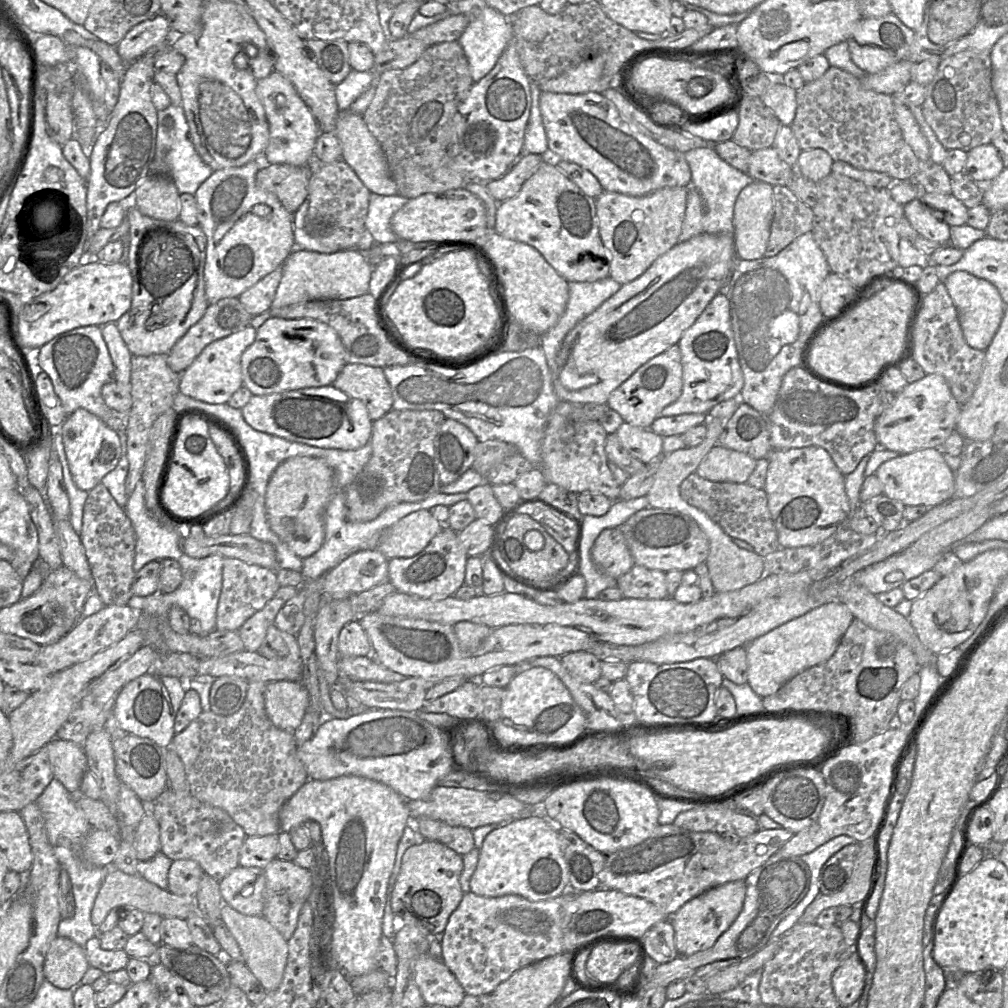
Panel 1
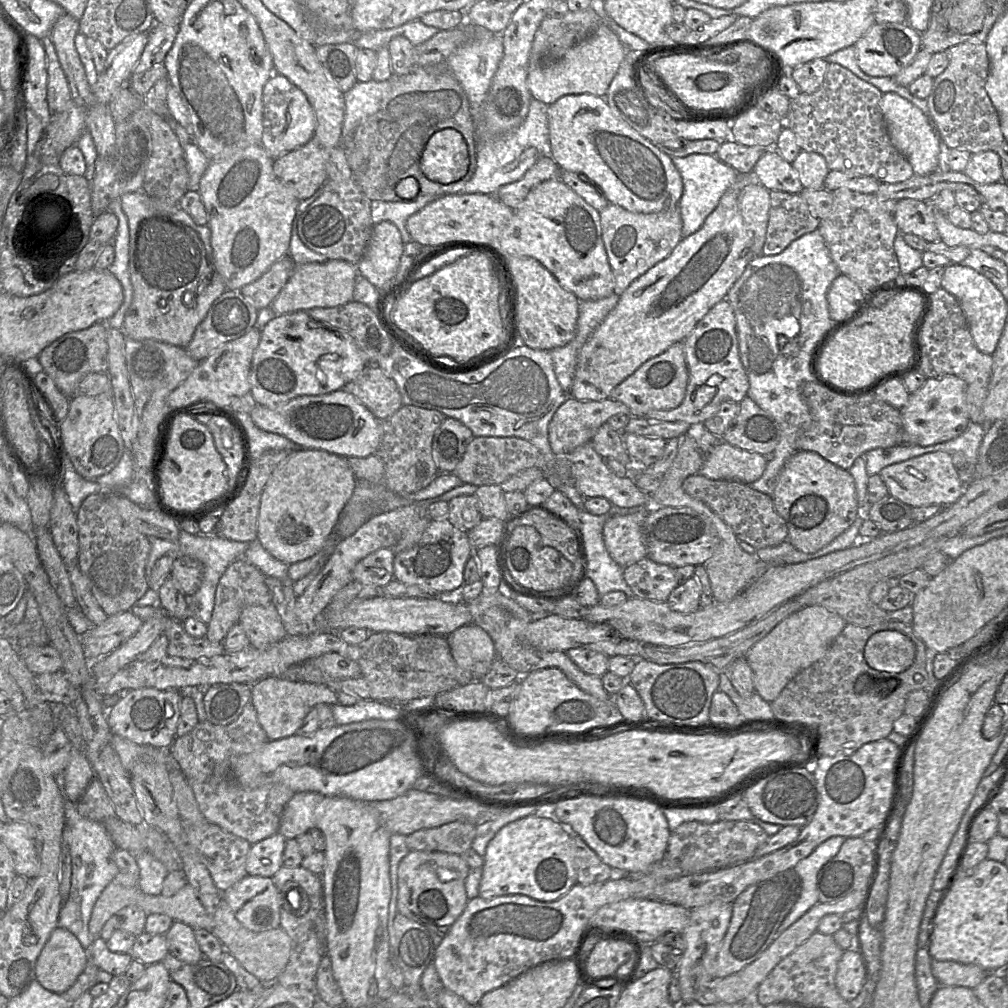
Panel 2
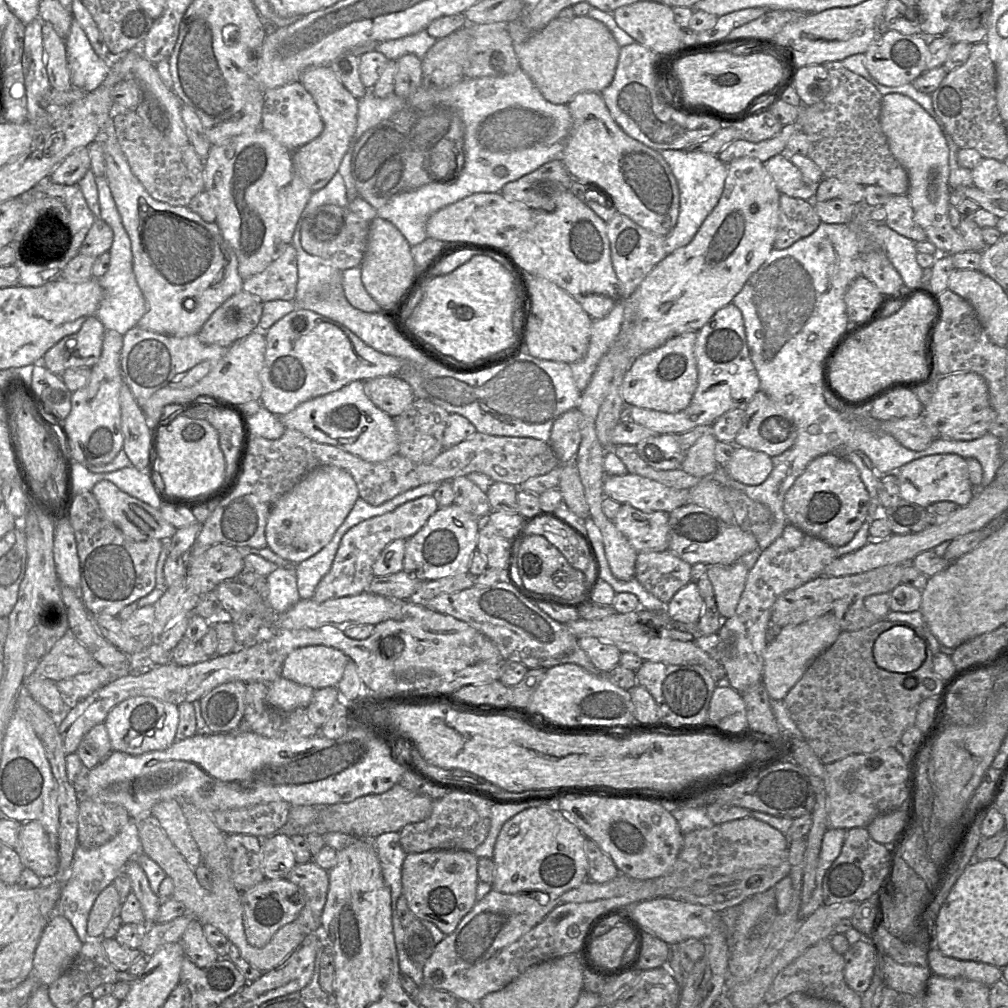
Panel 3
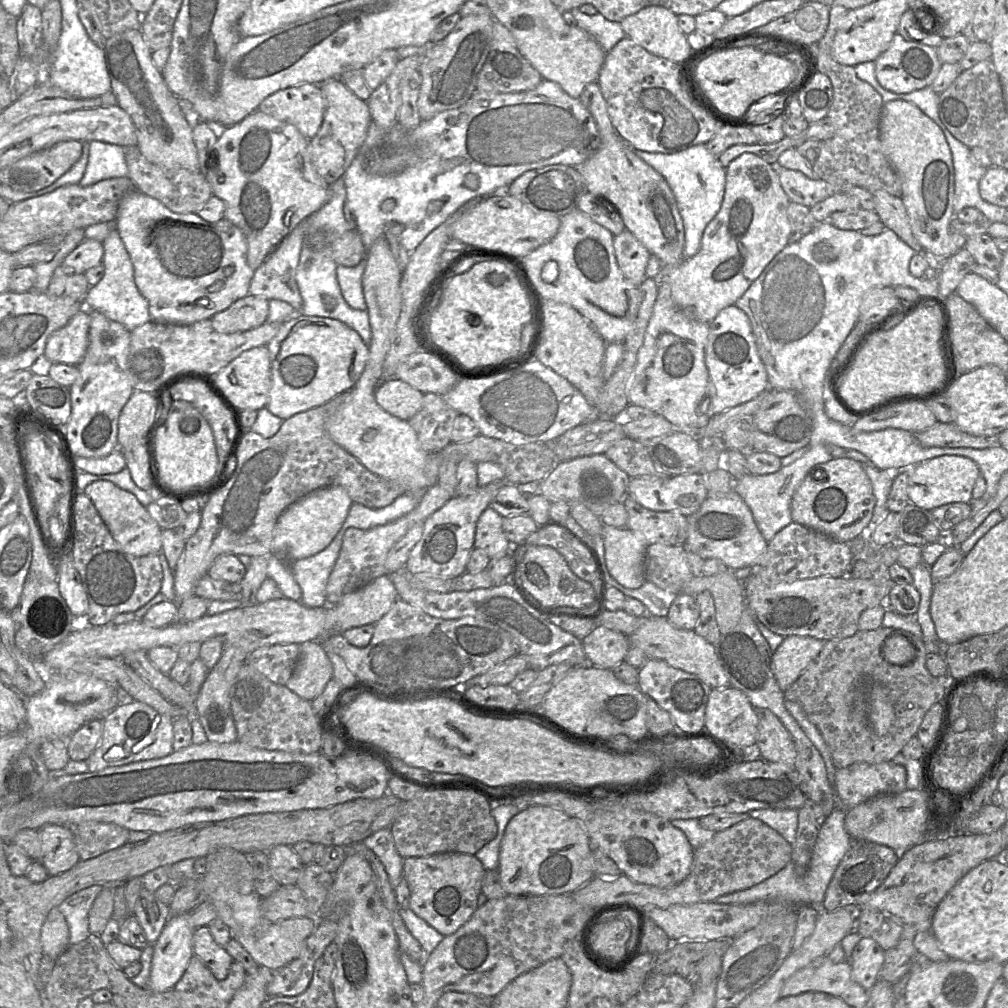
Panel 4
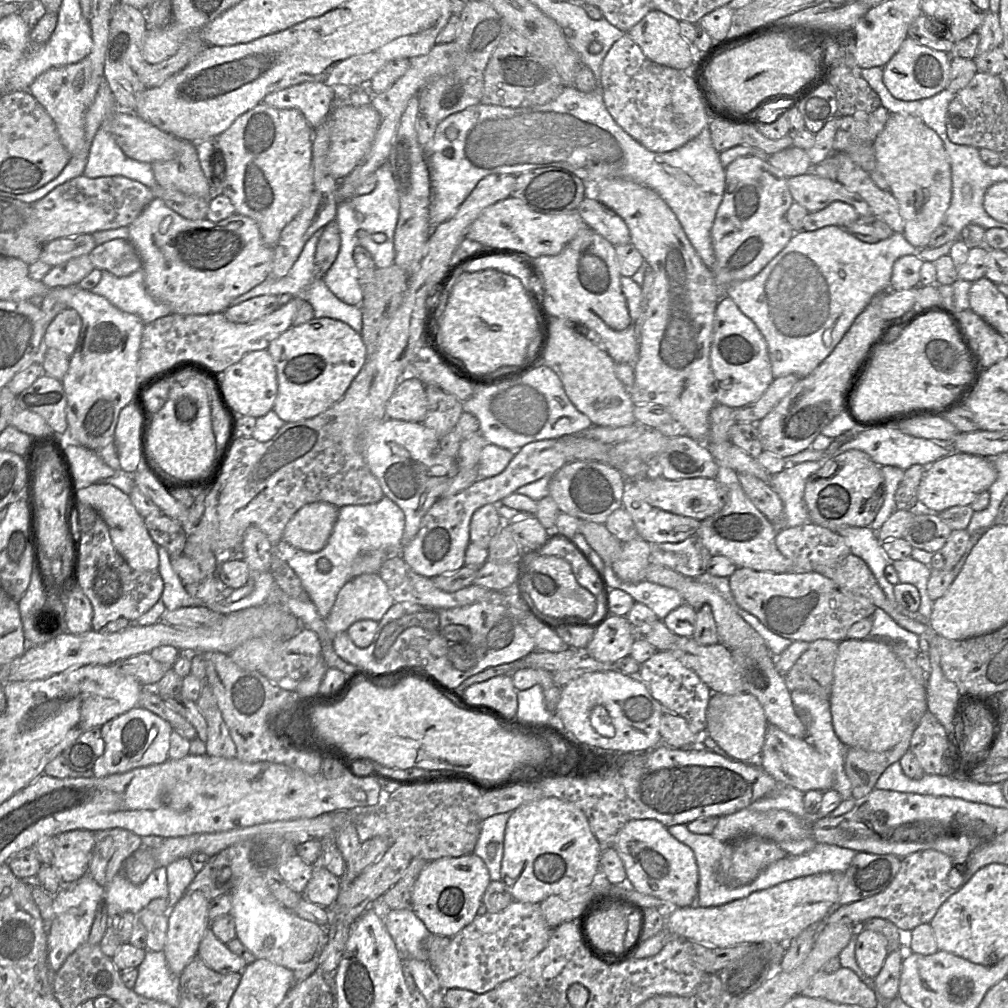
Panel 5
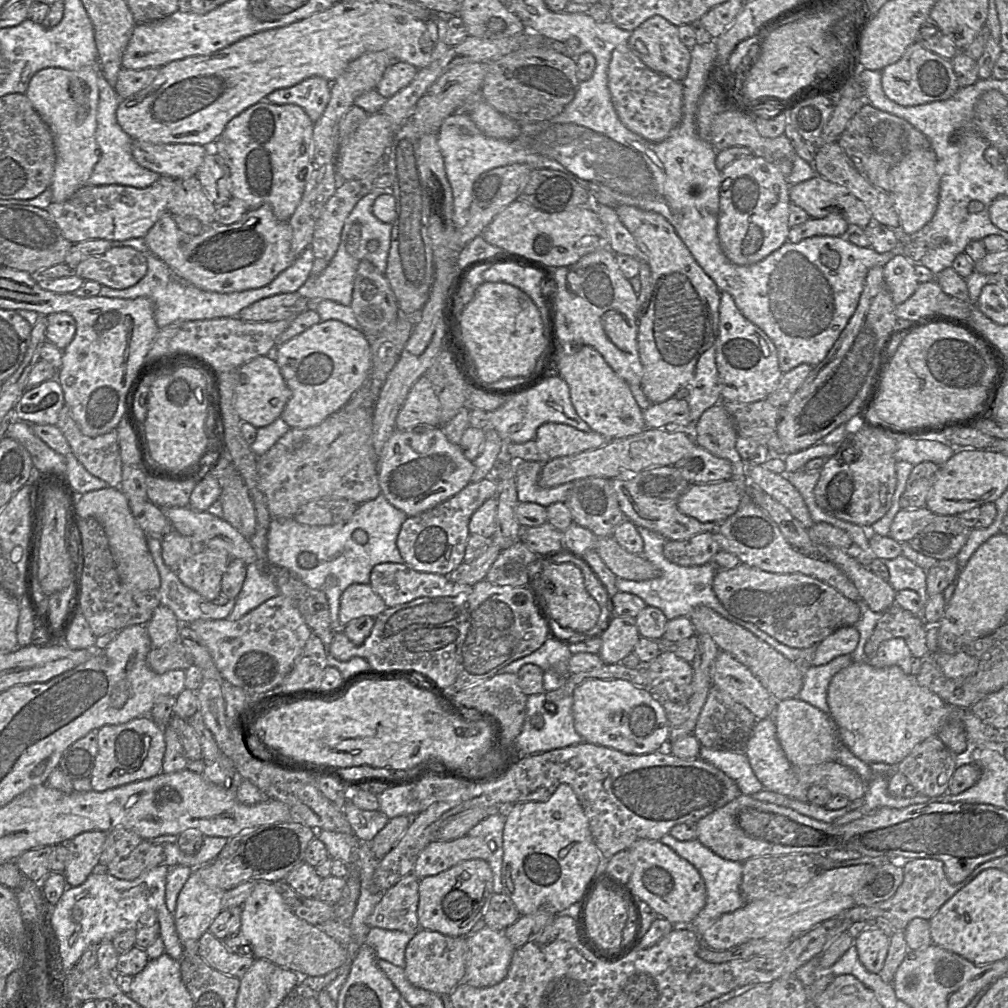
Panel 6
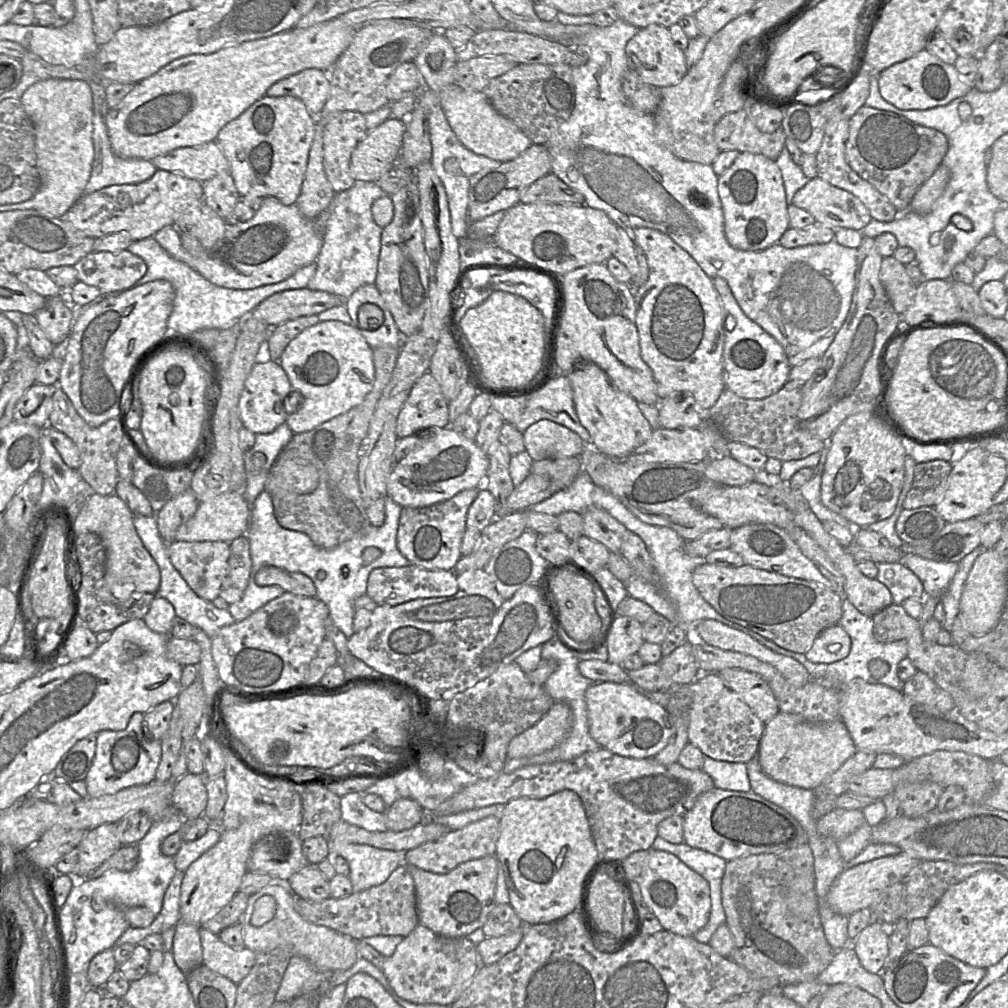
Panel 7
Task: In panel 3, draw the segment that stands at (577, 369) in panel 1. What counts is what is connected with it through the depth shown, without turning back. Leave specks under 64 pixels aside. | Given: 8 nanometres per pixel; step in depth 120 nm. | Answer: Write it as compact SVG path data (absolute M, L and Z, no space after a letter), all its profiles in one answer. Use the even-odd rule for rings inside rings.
M743 157L727 164L727 177L717 205L706 217L692 241L666 255L631 294L631 302L636 299L636 321L630 328L628 342L623 347L617 339L602 356L589 384L581 393L578 409L583 414L582 439L572 463L578 469L590 518L601 531L610 571L618 580L630 581L635 577L638 552L603 512L603 481L606 475L603 460L606 449L598 440L595 426L615 369L617 367L628 371L632 362L642 354L684 333L697 333L718 310L732 303L750 276L760 268L774 249L780 195L774 180L760 160ZM753 204L758 205L756 213L750 210Z

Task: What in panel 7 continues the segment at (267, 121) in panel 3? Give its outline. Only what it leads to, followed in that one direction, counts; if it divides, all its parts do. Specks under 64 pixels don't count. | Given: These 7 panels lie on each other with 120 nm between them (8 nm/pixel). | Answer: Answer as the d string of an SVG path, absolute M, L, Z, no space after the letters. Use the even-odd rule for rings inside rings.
M309 68L276 82L267 90L266 95L294 96L305 104L314 117L317 117L328 100L329 92L328 71Z

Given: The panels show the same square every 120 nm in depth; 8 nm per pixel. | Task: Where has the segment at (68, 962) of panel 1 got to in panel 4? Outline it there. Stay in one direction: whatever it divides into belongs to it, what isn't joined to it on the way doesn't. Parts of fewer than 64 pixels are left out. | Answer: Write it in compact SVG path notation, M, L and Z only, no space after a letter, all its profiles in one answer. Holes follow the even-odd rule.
M57 907L51 909L41 928L41 945L44 956L57 959L69 946L69 929Z

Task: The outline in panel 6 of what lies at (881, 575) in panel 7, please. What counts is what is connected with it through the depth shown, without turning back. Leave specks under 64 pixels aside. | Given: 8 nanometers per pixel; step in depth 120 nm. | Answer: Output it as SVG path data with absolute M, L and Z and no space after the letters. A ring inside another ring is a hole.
M903 555L882 560L889 569L888 581L893 589L896 592L903 589L914 590L926 605L928 601L926 571Z

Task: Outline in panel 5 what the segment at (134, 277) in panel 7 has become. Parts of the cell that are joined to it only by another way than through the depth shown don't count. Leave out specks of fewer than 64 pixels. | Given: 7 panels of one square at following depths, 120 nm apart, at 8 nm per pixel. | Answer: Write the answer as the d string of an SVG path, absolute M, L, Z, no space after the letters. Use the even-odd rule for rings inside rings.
M113 239L96 246L89 253L95 268L107 270L118 277L125 277L142 269L142 259L126 239Z

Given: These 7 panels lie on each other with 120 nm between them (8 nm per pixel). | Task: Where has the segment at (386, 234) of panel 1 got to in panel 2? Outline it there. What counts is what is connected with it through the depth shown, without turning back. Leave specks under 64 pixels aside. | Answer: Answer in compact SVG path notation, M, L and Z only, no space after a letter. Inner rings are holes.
M417 196L413 201L374 200L371 202L373 225L382 221L390 221L399 229L404 243L412 242L414 240L406 227L407 219L437 197L439 196Z

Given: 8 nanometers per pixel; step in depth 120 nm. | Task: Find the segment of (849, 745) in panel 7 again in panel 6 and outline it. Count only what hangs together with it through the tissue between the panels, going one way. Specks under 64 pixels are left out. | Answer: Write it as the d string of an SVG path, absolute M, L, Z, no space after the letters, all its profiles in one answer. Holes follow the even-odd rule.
M796 697L778 702L773 720L778 741L792 766L809 766L836 760L836 750L841 741L831 715Z

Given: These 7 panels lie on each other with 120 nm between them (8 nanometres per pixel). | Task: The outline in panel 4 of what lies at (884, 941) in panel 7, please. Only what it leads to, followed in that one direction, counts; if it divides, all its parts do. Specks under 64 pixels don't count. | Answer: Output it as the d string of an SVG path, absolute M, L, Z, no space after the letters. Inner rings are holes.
M862 937L855 946L850 965L854 980L870 991L880 976L885 959L885 951L872 938Z

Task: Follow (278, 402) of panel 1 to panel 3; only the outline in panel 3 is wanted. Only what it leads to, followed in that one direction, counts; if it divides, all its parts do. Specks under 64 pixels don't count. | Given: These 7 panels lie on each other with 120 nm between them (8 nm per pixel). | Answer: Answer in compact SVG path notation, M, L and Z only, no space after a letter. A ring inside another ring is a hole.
M354 381L324 396L305 401L281 416L286 429L295 429L308 438L329 444L359 458L377 463L399 454L394 418L378 408L364 391L365 381Z

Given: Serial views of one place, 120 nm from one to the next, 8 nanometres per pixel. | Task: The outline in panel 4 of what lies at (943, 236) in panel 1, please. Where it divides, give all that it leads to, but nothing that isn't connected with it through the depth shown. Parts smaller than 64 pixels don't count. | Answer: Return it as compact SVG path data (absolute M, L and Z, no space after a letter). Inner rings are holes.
M884 190L870 191L874 197L874 211L887 229L894 231L897 236L916 252L923 250L914 237L906 208L900 197L892 196Z

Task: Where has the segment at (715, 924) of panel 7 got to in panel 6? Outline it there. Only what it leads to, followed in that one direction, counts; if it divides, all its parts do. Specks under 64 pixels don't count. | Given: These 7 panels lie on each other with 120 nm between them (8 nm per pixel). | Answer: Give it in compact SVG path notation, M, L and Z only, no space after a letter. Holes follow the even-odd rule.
M667 834L660 839L660 842L690 862L704 879L707 891L706 904L691 924L691 928L694 929L698 935L711 927L723 914L733 912L745 904L740 892L743 863L727 860L718 856L697 839L679 841L670 834Z

